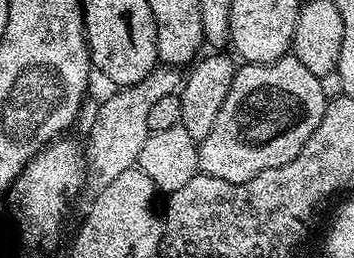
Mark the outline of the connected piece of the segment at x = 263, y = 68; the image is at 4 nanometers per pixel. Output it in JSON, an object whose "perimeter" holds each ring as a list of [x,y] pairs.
{"perimeter":[[[286,55],[266,65],[242,64],[211,135],[199,142],[200,172],[227,179],[227,183],[247,183],[259,171],[291,163],[319,127],[326,104],[321,78],[311,75],[295,56]]]}

